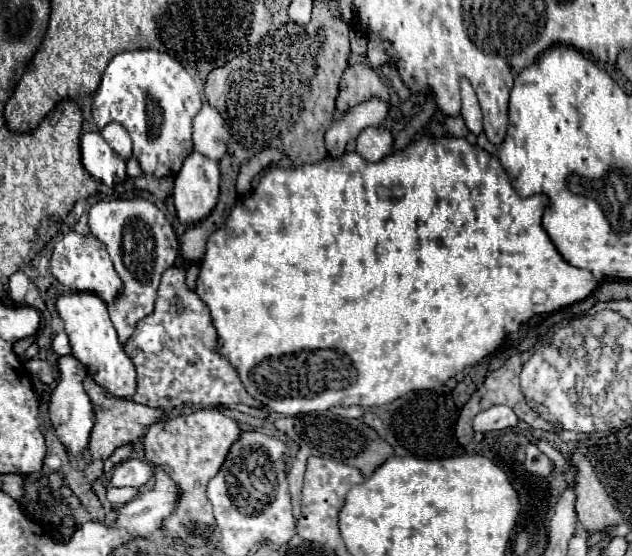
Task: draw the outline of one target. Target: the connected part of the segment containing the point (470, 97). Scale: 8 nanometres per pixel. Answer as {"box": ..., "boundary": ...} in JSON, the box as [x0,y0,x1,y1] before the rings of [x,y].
{"box":[461,79,483,135],"boundary":[[[461,79],[461,115],[467,123],[467,129],[479,135],[483,131],[483,117],[481,117],[481,107],[477,101],[477,95],[467,79]]]}

